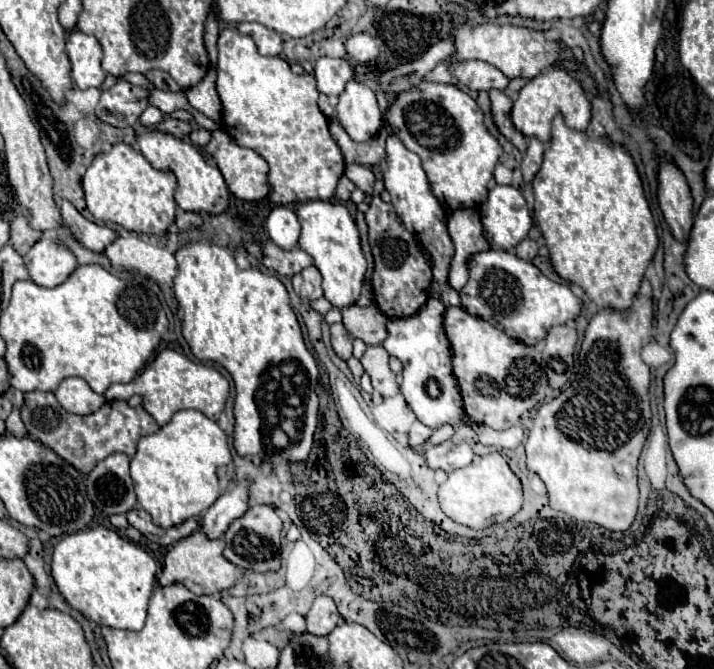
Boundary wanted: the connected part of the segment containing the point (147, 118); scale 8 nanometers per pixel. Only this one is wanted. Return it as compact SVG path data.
M150 105L142 115L140 115L140 121L148 127L156 127L160 121L164 119L164 113L160 109L156 109L154 105Z

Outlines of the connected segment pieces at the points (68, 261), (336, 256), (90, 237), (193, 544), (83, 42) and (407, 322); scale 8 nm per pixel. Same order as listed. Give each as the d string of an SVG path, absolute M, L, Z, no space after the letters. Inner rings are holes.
M42 237L28 251L24 261L28 265L30 279L42 287L56 287L64 283L78 267L70 247L52 237Z
M308 199L304 203L298 203L296 209L302 233L298 245L312 255L314 265L324 277L322 289L324 297L336 307L344 309L358 301L360 289L364 283L366 273L366 259L360 249L360 233L356 227L354 217L350 215L348 207L342 201L322 201L322 199Z
M70 201L62 203L62 219L66 223L66 227L72 231L72 235L88 249L94 253L102 253L118 235L116 231L112 231L106 225L96 225L92 221L88 221L86 217L82 217L76 209L72 209Z
M202 531L192 533L190 537L174 543L164 557L164 569L160 577L160 585L174 585L182 583L186 589L190 589L196 595L216 595L222 593L224 589L234 587L242 575L246 573L238 565L232 565L224 557L224 541L222 539L208 539Z
M80 29L70 31L66 39L66 53L70 61L70 77L78 89L100 87L106 73L100 67L102 49L96 37L80 33Z
M430 297L416 315L408 319L388 319L388 337L384 341L388 355L398 357L404 365L400 389L406 397L406 403L430 429L436 429L444 423L462 423L464 413L462 397L452 373L452 349L442 327L444 309L446 307L436 297Z

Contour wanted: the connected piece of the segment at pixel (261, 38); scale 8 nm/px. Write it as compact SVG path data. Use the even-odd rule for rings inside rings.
M238 23L238 31L244 35L250 35L254 39L254 43L258 45L258 51L262 55L280 55L282 53L282 37L272 31L266 29L260 23Z

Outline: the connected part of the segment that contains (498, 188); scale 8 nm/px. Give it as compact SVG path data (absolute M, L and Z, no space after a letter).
M494 185L488 201L480 207L484 237L492 249L512 251L526 239L532 217L524 195L512 185Z

